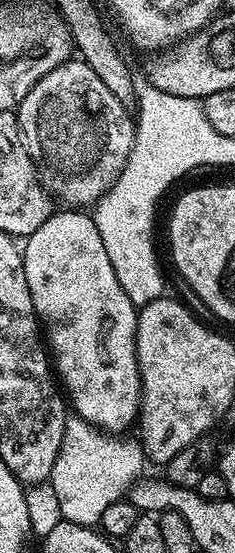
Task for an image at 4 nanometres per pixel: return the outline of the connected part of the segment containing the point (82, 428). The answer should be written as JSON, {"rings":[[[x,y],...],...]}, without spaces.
{"rings":[[[70,419],[66,422],[62,447],[58,452],[56,463],[50,472],[48,484],[56,491],[56,500],[60,502],[62,520],[71,521],[77,525],[97,526],[101,522],[104,511],[111,503],[123,500],[129,494],[130,488],[143,476],[142,468],[148,465],[148,458],[139,442],[118,441],[117,436],[107,435],[95,425],[81,419]]]}

